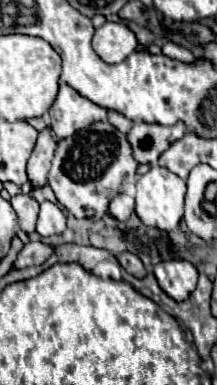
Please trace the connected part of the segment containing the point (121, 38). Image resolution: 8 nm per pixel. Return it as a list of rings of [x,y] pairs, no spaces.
[[[106,22],[104,26],[96,28],[92,46],[104,62],[116,64],[116,62],[122,62],[128,54],[132,54],[136,50],[138,40],[126,24]]]

